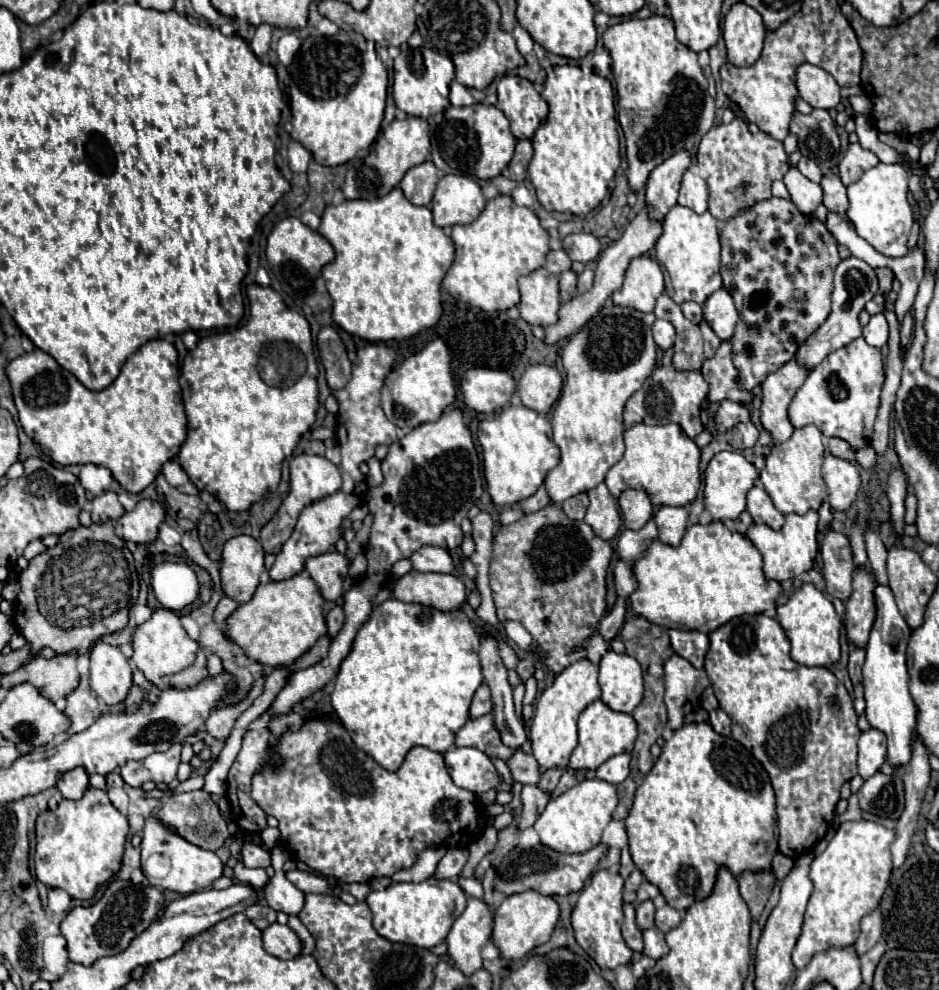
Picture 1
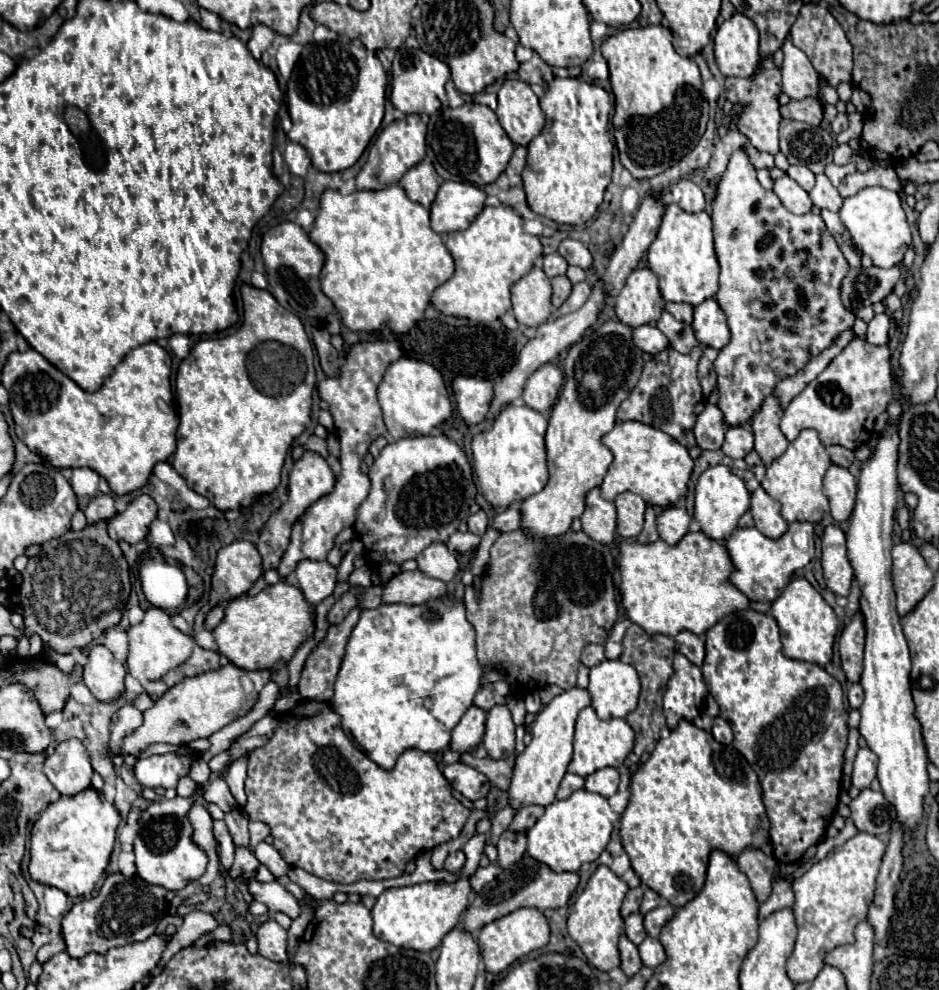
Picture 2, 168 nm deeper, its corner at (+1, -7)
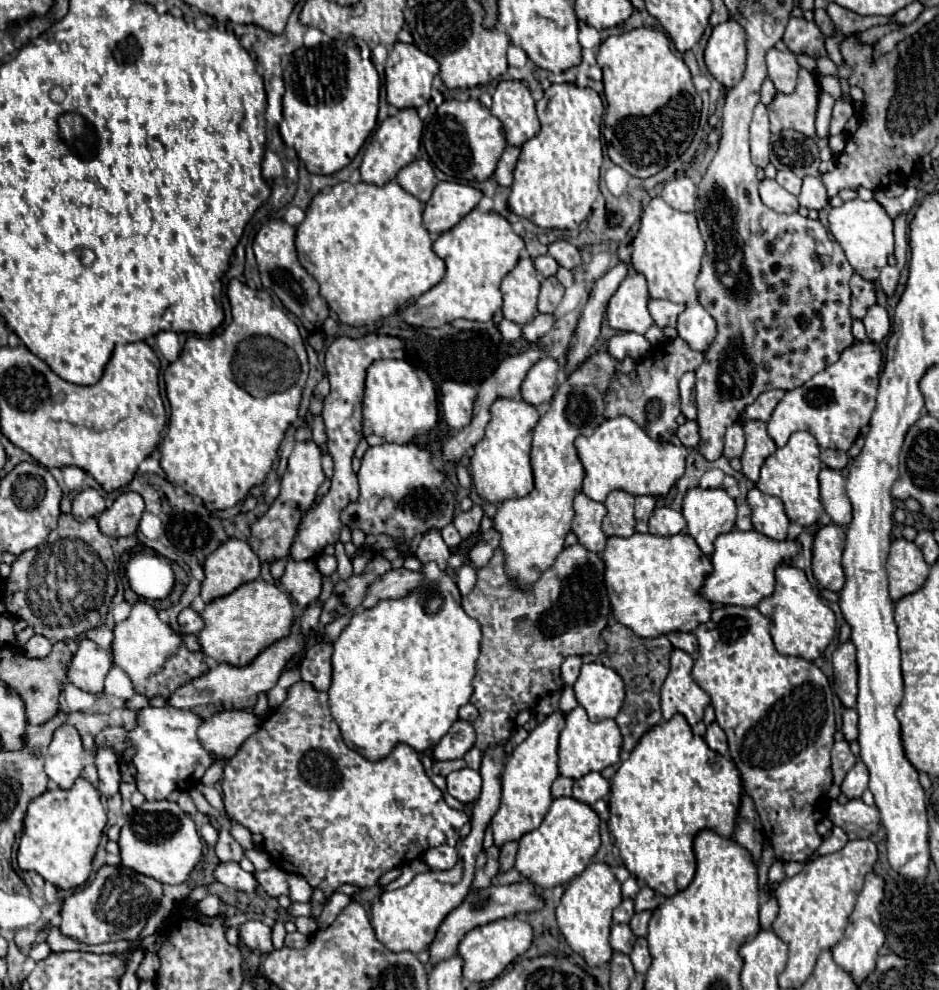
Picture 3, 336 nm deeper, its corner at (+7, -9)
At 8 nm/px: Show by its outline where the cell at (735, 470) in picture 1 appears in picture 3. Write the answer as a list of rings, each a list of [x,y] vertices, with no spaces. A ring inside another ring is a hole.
[[[693,488],[683,498],[681,514],[687,520],[687,534],[705,556],[711,556],[715,538],[735,528],[737,506],[723,488]]]

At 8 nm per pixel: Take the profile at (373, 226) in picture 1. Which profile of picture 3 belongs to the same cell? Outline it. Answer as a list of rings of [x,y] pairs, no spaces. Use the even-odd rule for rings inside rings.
[[[395,180],[383,186],[359,182],[353,188],[353,196],[347,200],[343,200],[343,192],[349,190],[349,182],[339,182],[331,192],[319,192],[311,200],[305,220],[297,226],[295,246],[301,266],[319,282],[321,296],[339,320],[349,326],[367,326],[397,314],[433,288],[445,274],[445,262],[431,248],[433,242],[421,222],[423,204],[415,196],[407,194]]]

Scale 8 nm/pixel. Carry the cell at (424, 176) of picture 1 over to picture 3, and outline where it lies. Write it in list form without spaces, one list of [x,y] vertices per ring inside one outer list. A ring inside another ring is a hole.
[[[417,158],[415,162],[411,162],[403,170],[399,170],[395,180],[405,192],[413,194],[421,202],[427,202],[431,198],[431,192],[433,192],[435,184],[439,182],[431,164],[423,158]]]

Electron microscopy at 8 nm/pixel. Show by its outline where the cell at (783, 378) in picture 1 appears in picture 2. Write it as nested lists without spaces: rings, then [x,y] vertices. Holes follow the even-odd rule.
[[[769,394],[761,410],[751,418],[755,434],[755,450],[759,452],[765,466],[769,466],[775,458],[779,458],[789,446],[789,440],[779,428],[781,418],[783,418],[783,406],[775,394]]]

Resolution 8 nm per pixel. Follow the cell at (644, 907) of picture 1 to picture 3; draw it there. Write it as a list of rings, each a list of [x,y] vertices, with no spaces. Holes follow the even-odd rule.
[[[615,924],[611,928],[611,936],[609,936],[609,944],[615,952],[621,954],[631,954],[633,944],[635,944],[635,934],[631,934],[631,928],[627,924]]]

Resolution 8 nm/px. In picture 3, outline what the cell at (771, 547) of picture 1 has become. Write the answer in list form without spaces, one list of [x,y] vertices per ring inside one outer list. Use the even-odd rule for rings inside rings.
[[[735,528],[727,534],[721,534],[715,540],[715,552],[711,556],[713,572],[705,578],[699,594],[711,604],[733,604],[733,606],[753,608],[759,604],[759,600],[773,594],[775,566],[793,558],[799,550],[801,544],[797,540],[787,538],[783,542],[775,542],[755,530],[741,532]]]

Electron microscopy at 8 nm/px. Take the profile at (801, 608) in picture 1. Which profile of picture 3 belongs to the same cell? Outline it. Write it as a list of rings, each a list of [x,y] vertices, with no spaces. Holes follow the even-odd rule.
[[[779,564],[775,570],[775,592],[759,602],[759,612],[771,620],[771,636],[775,648],[785,656],[801,656],[805,660],[819,658],[835,636],[835,614],[813,592],[805,572],[791,564]]]

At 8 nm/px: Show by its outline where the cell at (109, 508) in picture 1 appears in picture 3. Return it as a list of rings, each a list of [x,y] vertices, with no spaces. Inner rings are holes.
[[[85,488],[73,498],[71,514],[79,522],[83,522],[91,516],[99,516],[103,510],[105,510],[105,500],[95,488]]]

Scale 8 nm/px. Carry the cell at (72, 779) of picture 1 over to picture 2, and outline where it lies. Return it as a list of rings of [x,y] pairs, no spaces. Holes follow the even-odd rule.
[[[79,740],[61,742],[55,752],[45,758],[43,772],[63,796],[75,796],[87,790],[93,776],[89,754]]]

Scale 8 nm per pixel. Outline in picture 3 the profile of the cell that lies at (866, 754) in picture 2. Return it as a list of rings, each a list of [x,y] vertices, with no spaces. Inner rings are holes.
[[[859,760],[845,776],[843,784],[841,784],[841,792],[853,800],[853,798],[861,798],[861,794],[867,790],[867,782],[869,782],[869,772],[867,766]]]

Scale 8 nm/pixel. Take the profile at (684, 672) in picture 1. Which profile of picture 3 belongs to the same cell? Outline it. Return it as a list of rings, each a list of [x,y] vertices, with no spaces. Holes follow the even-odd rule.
[[[673,650],[671,670],[661,686],[661,712],[665,720],[669,720],[673,714],[683,714],[691,726],[703,720],[703,712],[709,706],[709,694],[695,684],[695,680],[691,678],[691,668],[693,668],[693,658],[683,650]]]

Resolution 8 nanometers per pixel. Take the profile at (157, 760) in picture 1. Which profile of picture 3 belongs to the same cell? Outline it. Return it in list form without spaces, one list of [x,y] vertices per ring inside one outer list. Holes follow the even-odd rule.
[[[147,706],[137,712],[137,726],[133,730],[125,730],[123,726],[107,726],[95,736],[95,744],[91,754],[95,756],[99,746],[115,748],[115,750],[127,750],[135,748],[135,756],[131,758],[135,770],[137,770],[137,790],[147,800],[165,800],[169,792],[181,790],[191,782],[191,788],[195,788],[205,770],[213,764],[211,756],[199,746],[197,740],[197,728],[203,724],[203,718],[197,716],[191,710],[181,708],[153,708]]]

